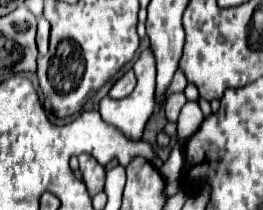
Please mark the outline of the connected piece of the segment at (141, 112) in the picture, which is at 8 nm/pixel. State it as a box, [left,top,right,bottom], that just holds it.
[99,50,155,140]

